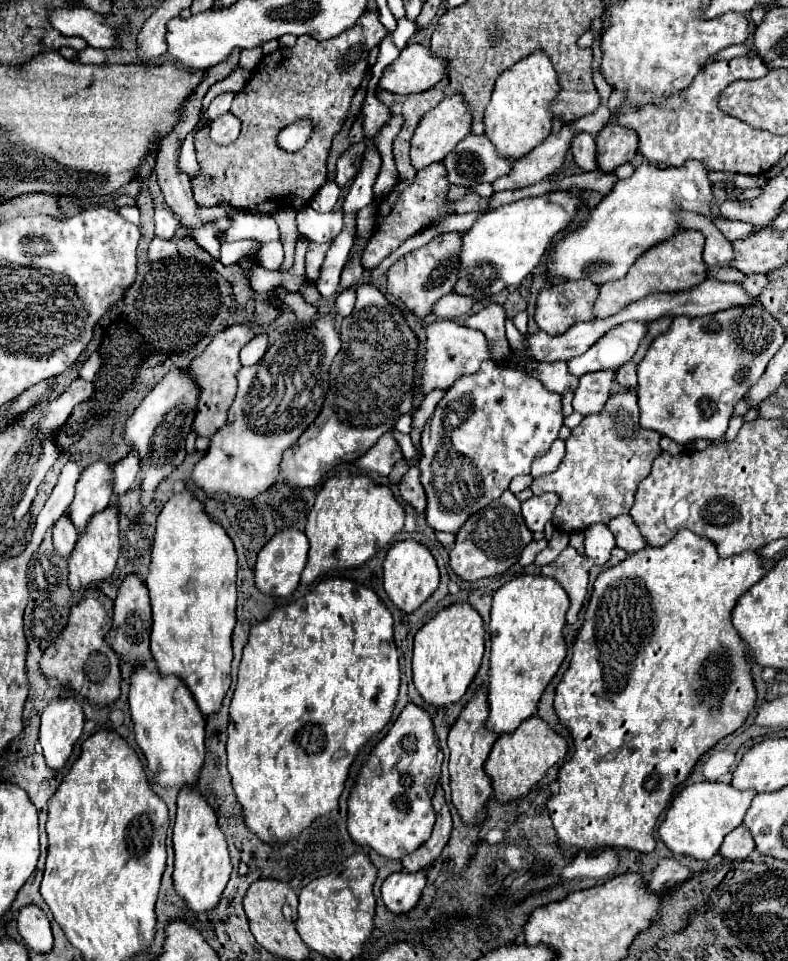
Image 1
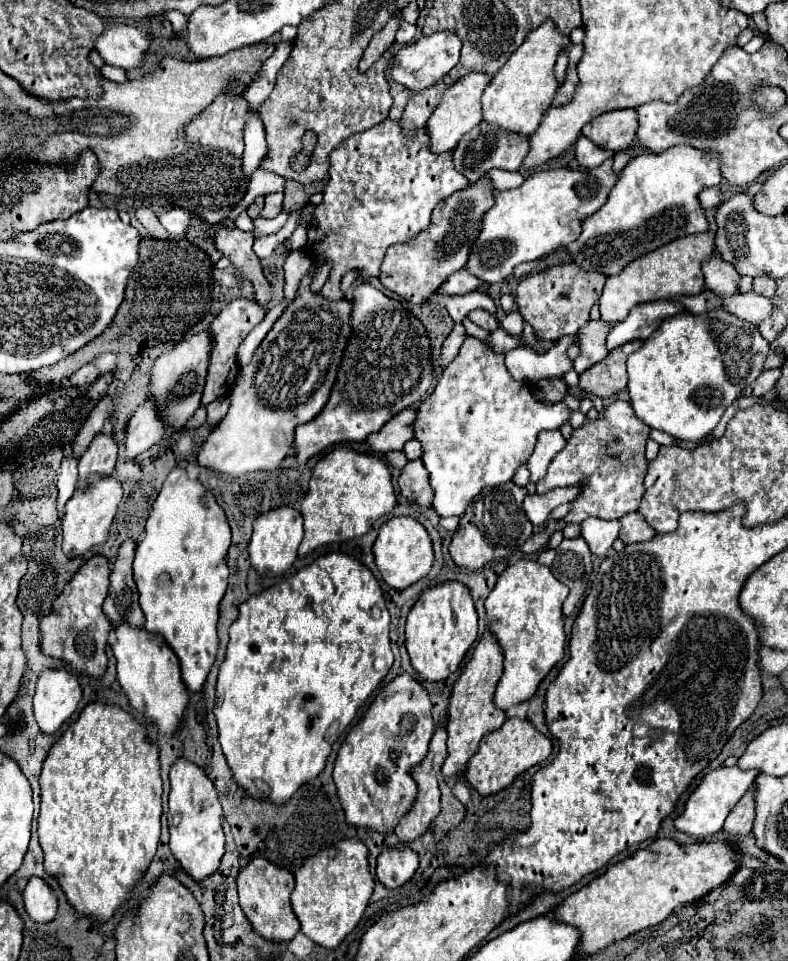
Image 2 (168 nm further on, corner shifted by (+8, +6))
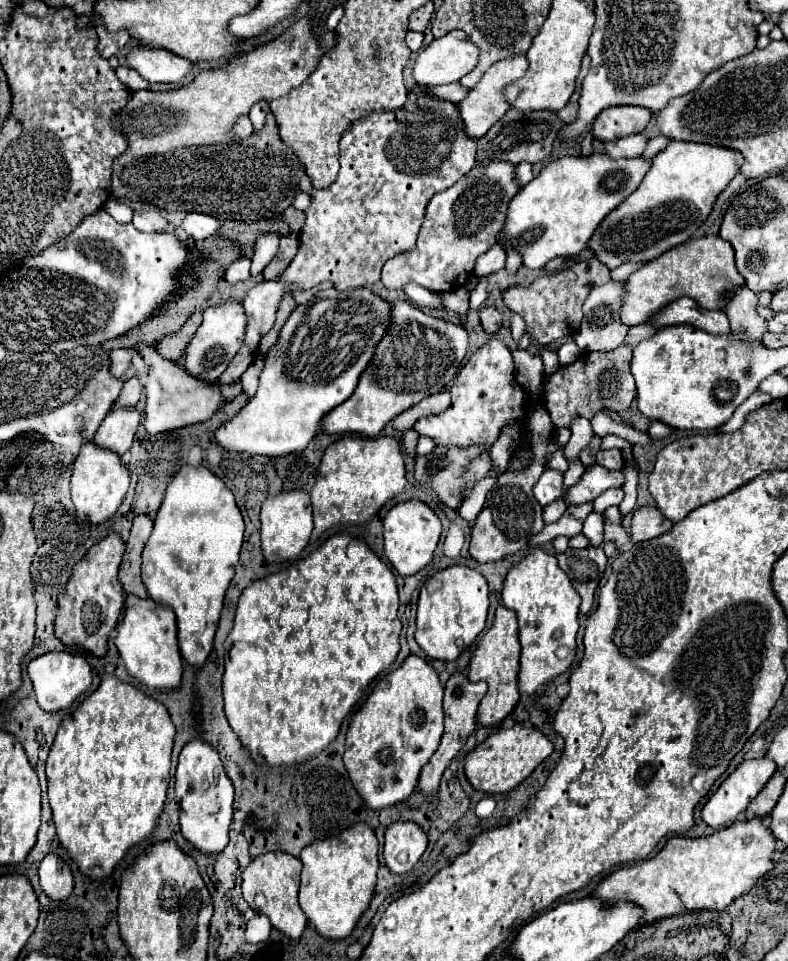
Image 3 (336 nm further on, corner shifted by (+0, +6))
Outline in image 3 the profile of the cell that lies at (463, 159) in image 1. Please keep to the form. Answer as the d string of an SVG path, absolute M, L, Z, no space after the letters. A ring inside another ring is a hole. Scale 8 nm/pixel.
M508 110L504 114L504 118L500 118L490 130L488 134L484 134L482 138L478 138L478 150L476 150L476 164L480 166L488 166L490 162L510 162L514 166L518 166L520 162L540 162L544 160L550 150L552 144L556 140L556 132L564 126L564 122L554 114L554 112L528 112L528 114L520 114L516 110Z

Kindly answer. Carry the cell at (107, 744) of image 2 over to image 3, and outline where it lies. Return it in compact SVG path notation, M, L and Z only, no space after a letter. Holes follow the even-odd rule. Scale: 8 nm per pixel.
M104 676L98 690L58 728L46 762L48 800L60 846L86 878L108 880L132 846L154 836L170 780L172 742L174 724L166 708L114 676Z

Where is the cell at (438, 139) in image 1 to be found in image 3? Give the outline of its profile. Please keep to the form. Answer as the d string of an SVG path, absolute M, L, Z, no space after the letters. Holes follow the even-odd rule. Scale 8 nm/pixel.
M514 56L514 58L506 58L502 62L496 62L494 66L490 66L484 74L482 80L478 80L478 84L470 90L470 94L458 104L458 112L460 118L464 122L464 130L468 138L482 138L506 112L508 112L508 102L502 96L502 88L514 80L518 80L528 68L528 60L526 56Z

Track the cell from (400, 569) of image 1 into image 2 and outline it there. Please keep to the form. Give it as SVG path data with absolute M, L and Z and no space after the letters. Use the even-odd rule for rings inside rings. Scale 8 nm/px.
M394 516L388 522L382 524L378 538L372 546L376 566L384 578L384 582L396 590L402 590L420 578L424 578L430 572L434 552L432 552L432 540L426 532L426 528L412 516Z

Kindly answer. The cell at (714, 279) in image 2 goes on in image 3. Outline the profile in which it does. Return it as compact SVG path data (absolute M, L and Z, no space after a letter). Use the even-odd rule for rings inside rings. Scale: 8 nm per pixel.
M740 286L734 292L724 312L730 318L732 330L744 328L752 340L762 340L762 334L766 332L766 322L756 314L756 306L758 306L758 296L746 286Z

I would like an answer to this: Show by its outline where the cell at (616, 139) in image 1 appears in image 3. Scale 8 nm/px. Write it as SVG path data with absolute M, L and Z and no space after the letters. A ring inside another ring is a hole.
M616 106L606 108L598 114L592 126L592 136L600 142L618 140L630 134L640 134L650 122L652 112L636 106Z

